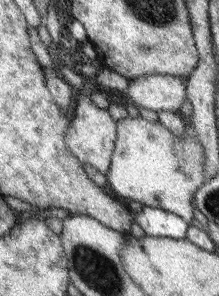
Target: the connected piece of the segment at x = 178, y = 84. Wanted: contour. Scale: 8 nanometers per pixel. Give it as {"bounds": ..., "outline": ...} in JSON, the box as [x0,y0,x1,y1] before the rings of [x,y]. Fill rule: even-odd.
{"bounds":[125,75,188,113],"outline":[[[146,75],[129,80],[128,88],[125,91],[135,103],[157,113],[167,110],[179,112],[179,108],[185,103],[185,99],[188,99],[187,79],[172,75]]]}

